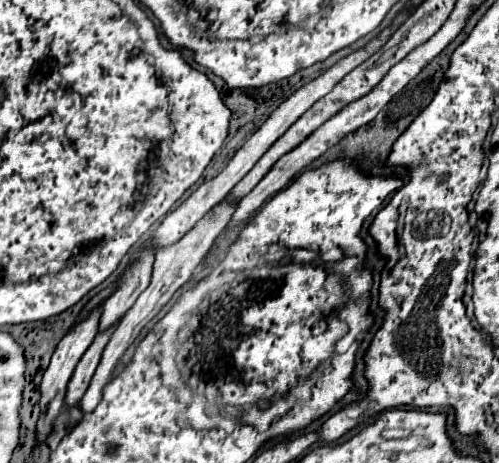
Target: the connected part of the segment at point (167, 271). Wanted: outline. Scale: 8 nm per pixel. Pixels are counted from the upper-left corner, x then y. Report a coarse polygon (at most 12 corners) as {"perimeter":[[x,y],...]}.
{"perimeter":[[202,219],[156,253],[152,281],[102,351],[80,401],[94,411],[124,351],[190,279],[230,221]]}

